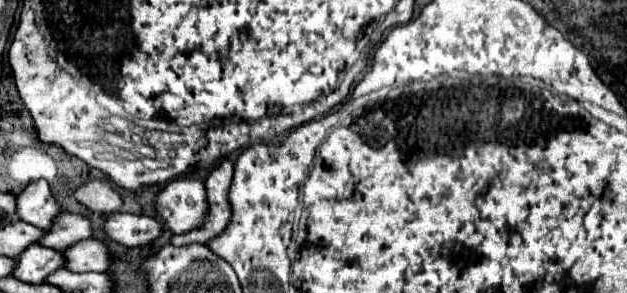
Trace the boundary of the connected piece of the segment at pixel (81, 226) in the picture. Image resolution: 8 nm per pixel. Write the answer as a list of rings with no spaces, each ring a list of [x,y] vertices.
[[[62,211],[54,217],[52,227],[46,229],[46,233],[38,239],[38,243],[62,251],[70,243],[76,243],[78,239],[86,239],[86,237],[92,237],[90,221],[82,215],[72,215],[68,211]]]

